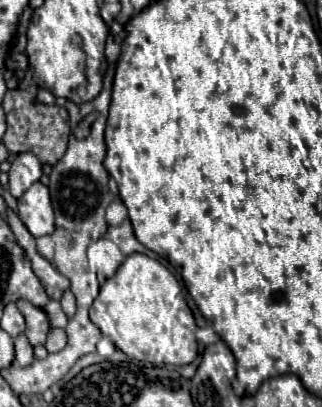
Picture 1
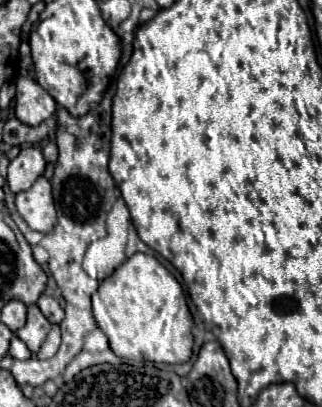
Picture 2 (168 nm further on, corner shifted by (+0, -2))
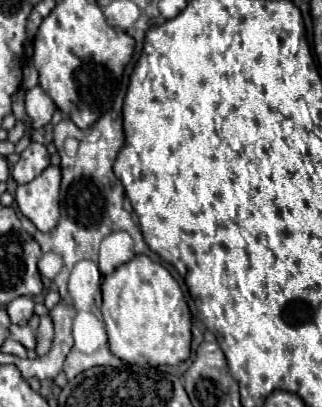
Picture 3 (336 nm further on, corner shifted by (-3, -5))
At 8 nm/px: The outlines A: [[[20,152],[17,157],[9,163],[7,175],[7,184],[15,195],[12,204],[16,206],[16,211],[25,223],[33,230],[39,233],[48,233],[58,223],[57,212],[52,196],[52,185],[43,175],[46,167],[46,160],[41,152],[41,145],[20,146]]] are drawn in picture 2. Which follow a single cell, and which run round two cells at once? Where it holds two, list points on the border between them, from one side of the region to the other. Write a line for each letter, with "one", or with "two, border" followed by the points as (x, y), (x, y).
A: two, border (42, 175), (29, 188), (20, 190), (16, 194)

